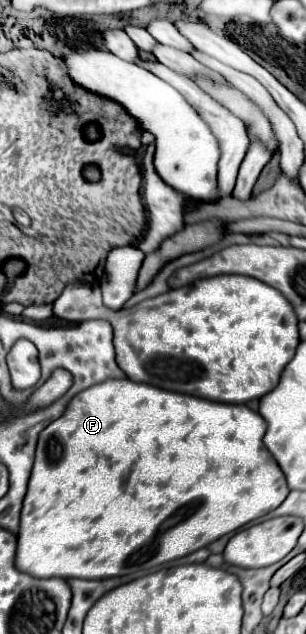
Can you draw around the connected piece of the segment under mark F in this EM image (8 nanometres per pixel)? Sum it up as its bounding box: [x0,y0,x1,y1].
[16,378,288,580]

